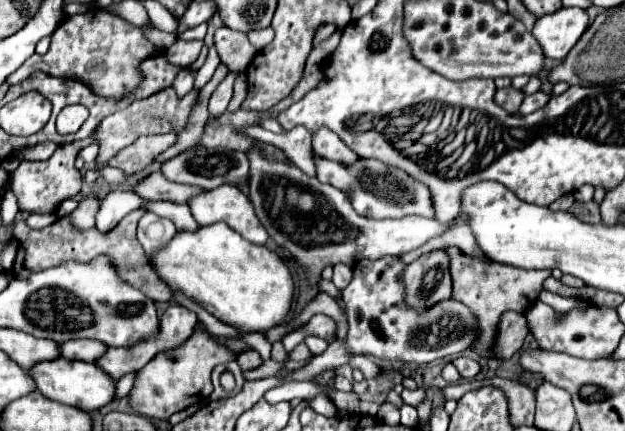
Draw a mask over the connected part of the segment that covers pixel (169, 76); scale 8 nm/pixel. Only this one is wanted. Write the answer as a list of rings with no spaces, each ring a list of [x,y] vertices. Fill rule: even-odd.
[[[153,55],[139,65],[139,71],[143,75],[143,83],[139,83],[139,87],[129,95],[129,99],[145,99],[157,91],[171,87],[177,71],[181,69],[169,65],[165,61],[165,55]]]

